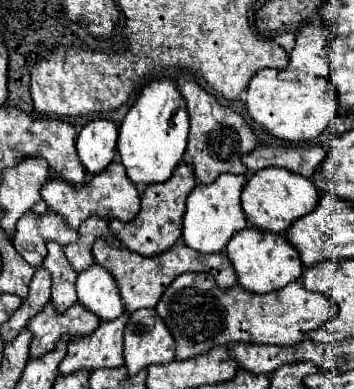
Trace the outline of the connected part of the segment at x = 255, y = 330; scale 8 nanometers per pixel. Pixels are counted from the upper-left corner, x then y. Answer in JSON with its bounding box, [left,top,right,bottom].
[156,272,336,360]

